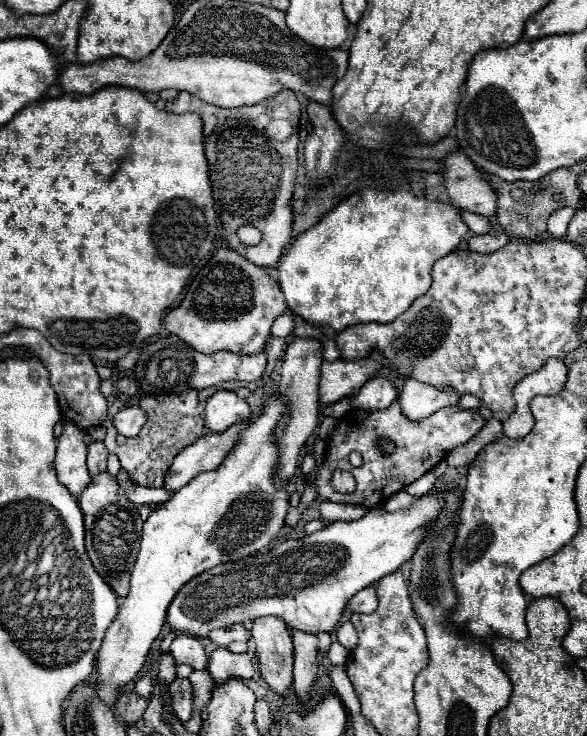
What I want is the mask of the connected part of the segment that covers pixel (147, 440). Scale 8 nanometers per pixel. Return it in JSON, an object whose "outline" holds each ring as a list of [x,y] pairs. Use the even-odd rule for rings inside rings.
{"outline":[[[186,390],[182,394],[164,394],[164,396],[142,396],[140,408],[146,412],[148,420],[136,438],[128,438],[126,444],[116,446],[112,452],[118,456],[122,468],[136,480],[138,486],[160,488],[164,484],[164,476],[172,466],[174,456],[196,442],[206,434],[204,418],[198,412],[198,392]]]}

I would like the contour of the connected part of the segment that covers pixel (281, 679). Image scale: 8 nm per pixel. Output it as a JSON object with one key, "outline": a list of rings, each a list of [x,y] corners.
{"outline":[[[264,616],[256,618],[252,626],[252,638],[256,642],[258,668],[266,684],[280,696],[292,688],[294,644],[292,632],[282,618]]]}

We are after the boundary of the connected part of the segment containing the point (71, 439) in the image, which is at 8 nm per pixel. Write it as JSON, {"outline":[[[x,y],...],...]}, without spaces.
{"outline":[[[68,420],[64,422],[64,432],[58,438],[54,464],[58,480],[70,490],[72,496],[80,496],[90,482],[86,470],[86,442],[84,442],[84,430],[76,428]]]}

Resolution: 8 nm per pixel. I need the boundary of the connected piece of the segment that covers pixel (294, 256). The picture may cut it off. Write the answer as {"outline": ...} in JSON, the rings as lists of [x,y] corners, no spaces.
{"outline":[[[406,182],[400,190],[392,192],[366,188],[342,200],[336,208],[324,214],[316,226],[294,240],[290,252],[286,252],[278,264],[280,288],[284,290],[282,294],[288,308],[314,326],[342,332],[354,324],[388,324],[404,314],[418,296],[426,294],[432,282],[430,272],[434,262],[450,254],[466,232],[468,228],[460,220],[460,210],[440,200],[430,202],[412,196]]]}

